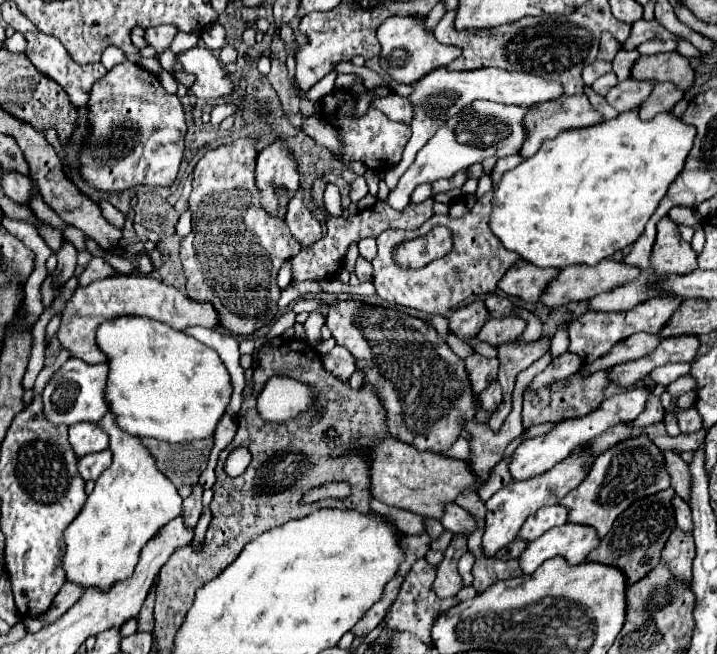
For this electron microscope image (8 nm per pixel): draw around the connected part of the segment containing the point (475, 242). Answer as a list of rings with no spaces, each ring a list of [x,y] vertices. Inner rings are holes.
[[[487,191],[473,209],[461,217],[461,219],[451,219],[449,215],[433,215],[433,219],[425,221],[419,229],[413,231],[403,231],[403,229],[389,229],[383,231],[377,237],[377,257],[371,261],[373,265],[373,285],[377,295],[395,305],[405,305],[405,307],[415,307],[427,313],[439,313],[447,315],[461,303],[465,303],[469,297],[483,295],[483,293],[493,293],[497,289],[497,283],[501,277],[513,267],[517,259],[521,259],[517,253],[511,253],[503,247],[503,243],[495,237],[495,233],[489,227],[489,217],[493,209],[493,191]],[[445,225],[453,233],[453,251],[447,253],[441,259],[431,261],[423,269],[401,269],[393,265],[391,257],[387,255],[387,243],[401,243],[405,239],[415,239],[421,237],[423,233],[429,233],[433,227]]]

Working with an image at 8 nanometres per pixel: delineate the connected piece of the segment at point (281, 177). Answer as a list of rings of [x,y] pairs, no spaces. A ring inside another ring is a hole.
[[[275,139],[259,153],[255,179],[257,187],[261,187],[261,203],[265,203],[265,209],[283,219],[287,203],[299,187],[299,165],[285,139]],[[277,187],[285,187],[289,191],[287,197],[279,197],[275,193]]]

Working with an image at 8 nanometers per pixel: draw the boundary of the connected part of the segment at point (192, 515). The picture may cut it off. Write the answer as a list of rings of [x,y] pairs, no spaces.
[[[195,485],[195,487],[193,487],[193,493],[191,493],[191,497],[183,501],[183,513],[181,513],[181,517],[183,517],[183,521],[185,521],[185,527],[187,527],[189,531],[195,531],[195,527],[197,527],[197,521],[199,521],[199,519],[201,519],[201,515],[203,515],[201,493],[203,493],[203,489],[201,489],[199,485]]]

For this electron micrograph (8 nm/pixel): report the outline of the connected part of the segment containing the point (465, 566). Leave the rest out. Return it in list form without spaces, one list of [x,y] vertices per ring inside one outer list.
[[[467,551],[467,553],[459,559],[459,573],[461,573],[461,577],[463,577],[463,585],[465,585],[465,587],[469,587],[469,585],[473,583],[473,575],[471,575],[473,563],[475,563],[475,557],[473,557],[471,551]]]

